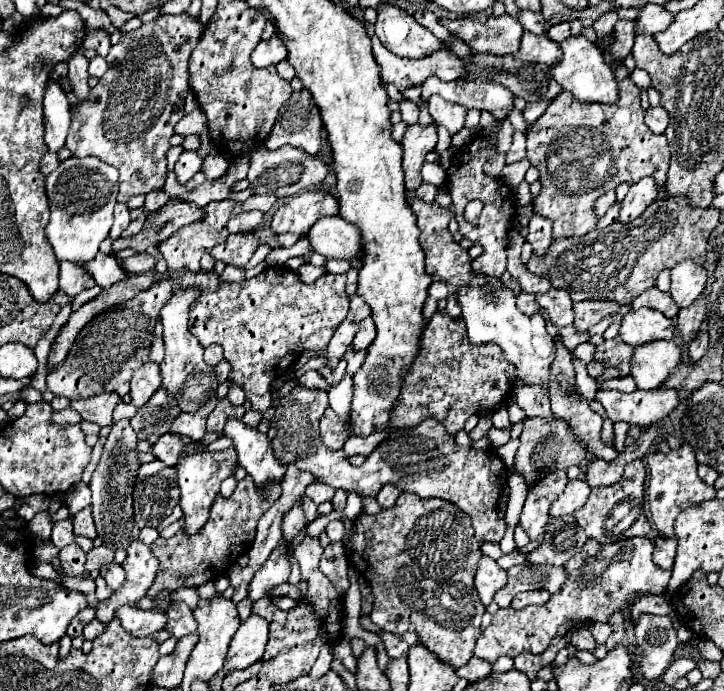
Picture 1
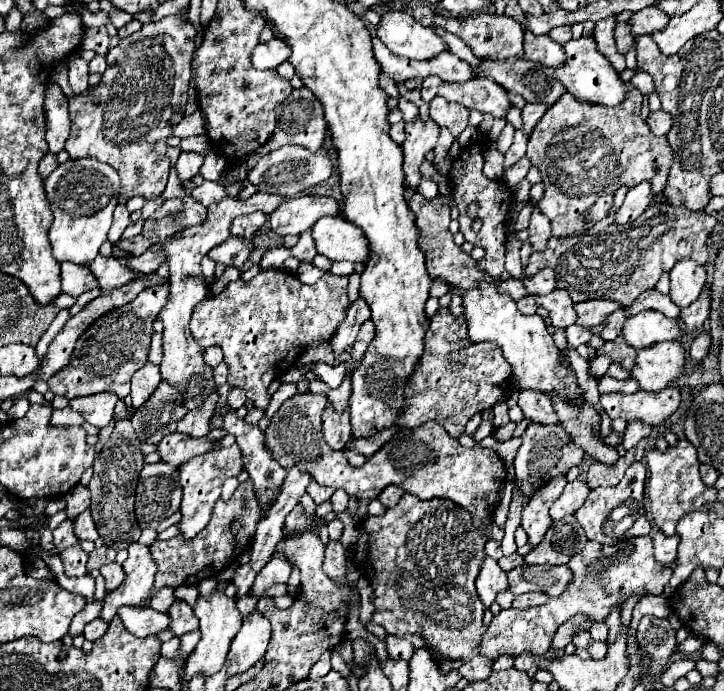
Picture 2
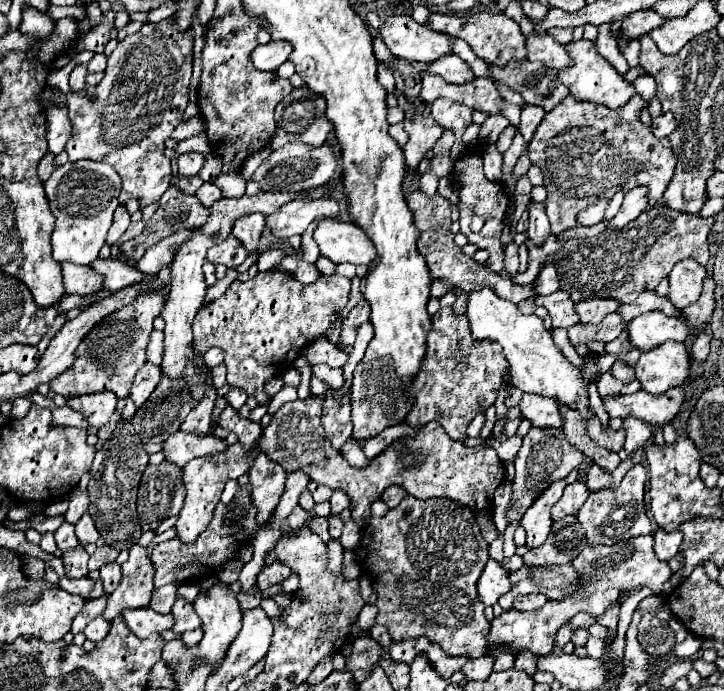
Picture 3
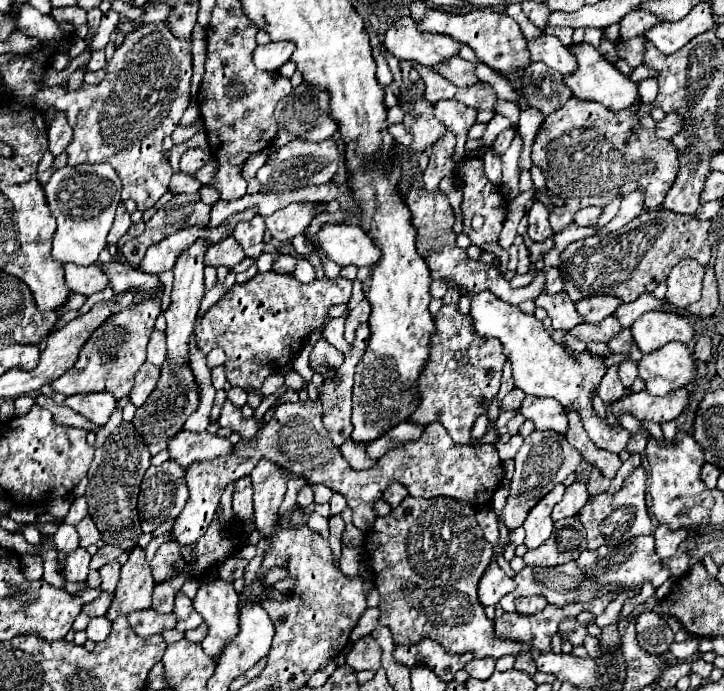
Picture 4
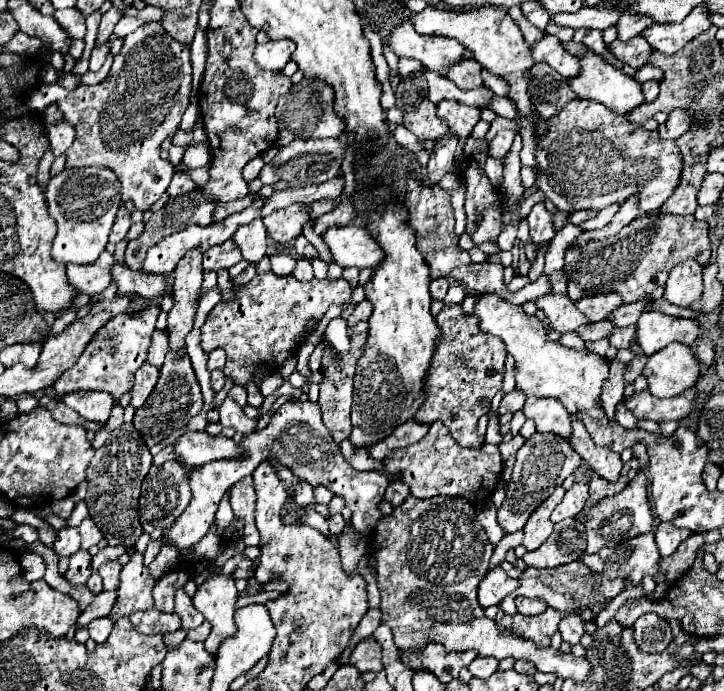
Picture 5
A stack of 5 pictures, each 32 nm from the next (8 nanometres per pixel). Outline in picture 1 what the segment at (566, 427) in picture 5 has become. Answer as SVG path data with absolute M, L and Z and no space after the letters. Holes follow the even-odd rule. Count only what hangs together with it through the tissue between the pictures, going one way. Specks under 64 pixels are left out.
M520 386L516 388L514 394L518 398L518 406L526 412L528 418L544 418L544 420L556 418L550 410L548 394L544 394L538 386Z

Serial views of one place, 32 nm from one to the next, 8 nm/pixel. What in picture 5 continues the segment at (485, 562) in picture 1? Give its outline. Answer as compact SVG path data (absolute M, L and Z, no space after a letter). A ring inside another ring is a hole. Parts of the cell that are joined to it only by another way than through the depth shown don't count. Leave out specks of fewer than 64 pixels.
M494 568L490 570L484 580L480 582L478 588L478 602L482 608L488 606L496 606L500 604L508 594L512 594L518 588L518 580L510 578L502 568Z

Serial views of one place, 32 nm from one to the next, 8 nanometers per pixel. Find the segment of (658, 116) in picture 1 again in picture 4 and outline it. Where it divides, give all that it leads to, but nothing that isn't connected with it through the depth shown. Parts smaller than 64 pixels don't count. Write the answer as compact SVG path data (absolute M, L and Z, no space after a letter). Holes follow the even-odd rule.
M670 112L666 114L666 118L662 122L658 122L656 126L656 136L658 138L672 138L676 136L680 130L684 128L684 118L678 112Z

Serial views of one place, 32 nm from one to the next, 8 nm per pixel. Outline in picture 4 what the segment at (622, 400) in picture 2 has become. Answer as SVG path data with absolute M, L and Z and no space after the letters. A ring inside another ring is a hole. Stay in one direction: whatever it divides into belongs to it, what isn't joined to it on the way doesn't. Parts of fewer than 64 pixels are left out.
M686 388L662 398L642 390L638 394L628 394L622 400L614 402L612 410L614 410L614 416L628 412L638 420L652 420L662 424L668 420L676 420L688 408L688 404L690 404L690 392Z

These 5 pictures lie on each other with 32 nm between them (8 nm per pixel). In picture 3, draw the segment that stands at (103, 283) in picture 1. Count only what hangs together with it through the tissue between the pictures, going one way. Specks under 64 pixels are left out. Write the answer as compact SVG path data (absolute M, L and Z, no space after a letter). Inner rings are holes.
M98 258L92 266L96 268L96 272L104 276L104 288L110 288L112 292L118 292L134 284L150 284L156 280L156 276L144 276L140 270L136 270L134 266L122 260L100 260Z

